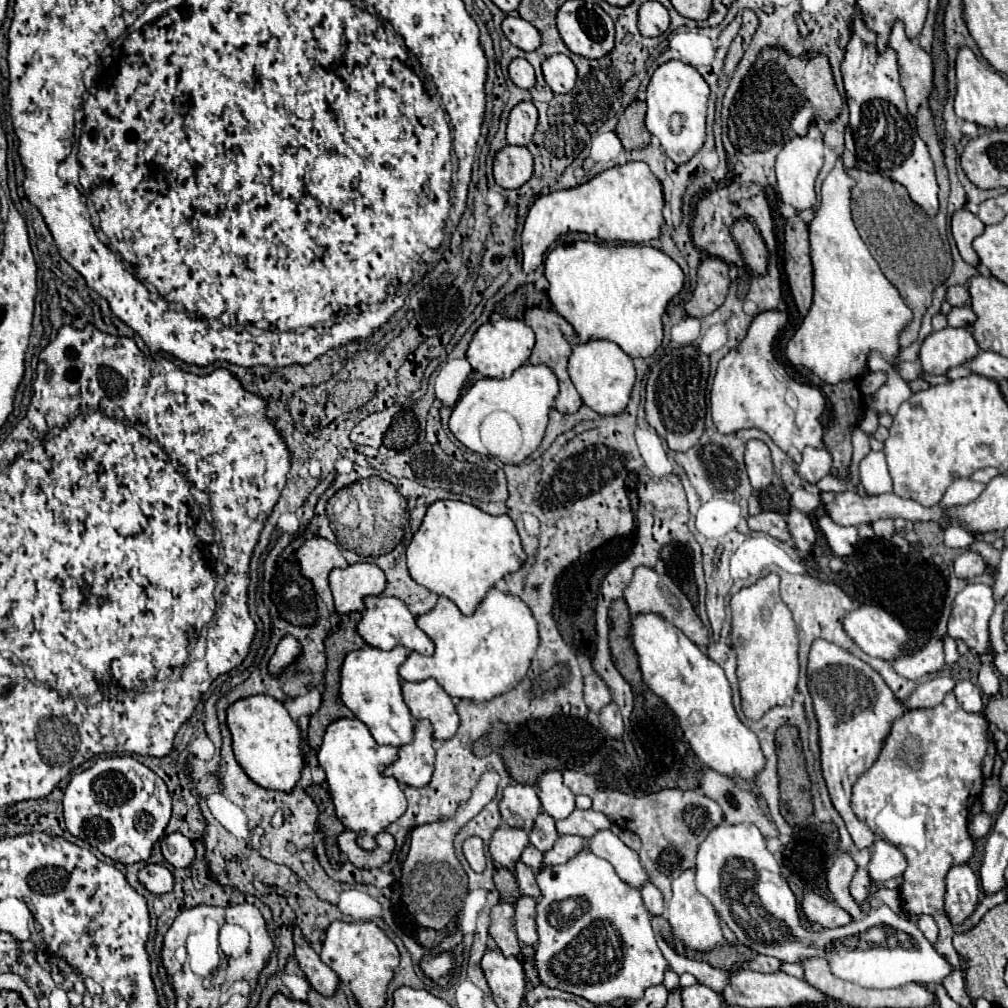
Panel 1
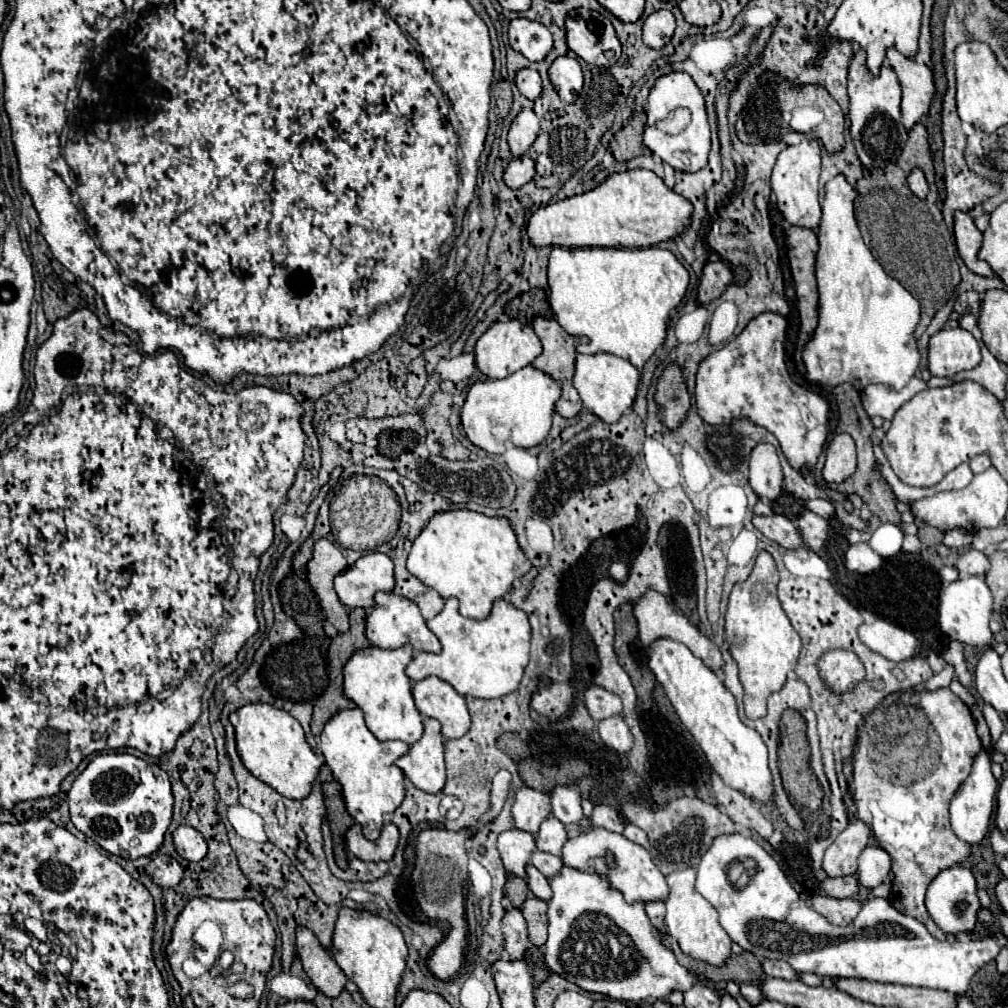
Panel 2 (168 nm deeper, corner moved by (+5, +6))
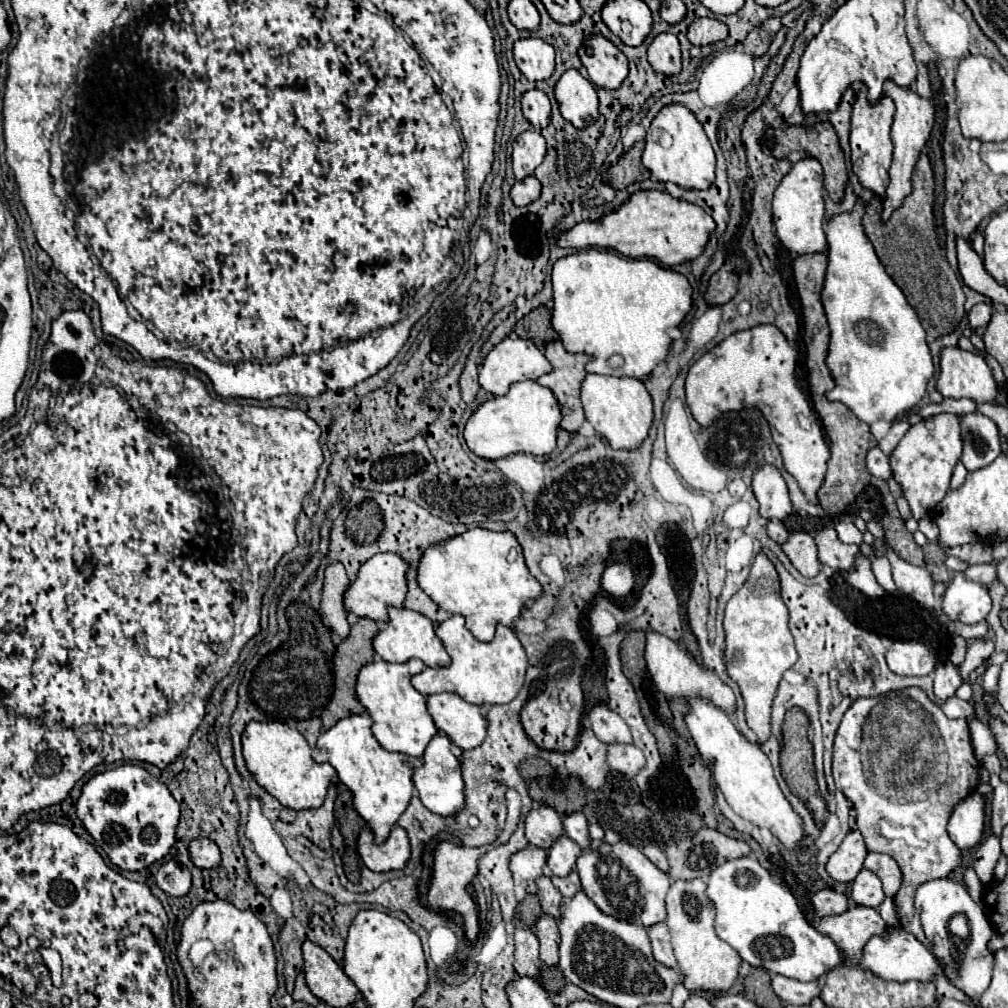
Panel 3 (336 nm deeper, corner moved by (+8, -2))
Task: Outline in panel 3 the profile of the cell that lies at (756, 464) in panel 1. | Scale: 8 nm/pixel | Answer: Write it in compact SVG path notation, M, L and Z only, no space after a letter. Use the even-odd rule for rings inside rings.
M764 464L756 470L752 478L752 492L760 504L760 514L766 520L784 520L792 512L786 482L772 464Z

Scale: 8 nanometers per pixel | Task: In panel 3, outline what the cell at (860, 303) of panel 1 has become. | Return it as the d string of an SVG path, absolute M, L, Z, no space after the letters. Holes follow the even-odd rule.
M858 200L852 212L836 214L826 222L828 268L822 288L822 304L830 326L826 366L830 370L830 376L834 378L834 388L828 390L824 396L828 400L844 402L862 422L874 424L876 420L892 420L918 406L918 402L926 394L926 384L934 374L934 366L928 344L924 340L926 332L914 308L906 302L902 290L894 284L894 280L890 280L890 276L882 268L860 224L862 214L864 202Z

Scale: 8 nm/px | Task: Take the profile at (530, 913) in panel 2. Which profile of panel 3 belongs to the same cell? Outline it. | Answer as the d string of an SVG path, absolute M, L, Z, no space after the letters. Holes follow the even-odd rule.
M542 914L534 924L534 934L540 942L540 960L548 966L558 964L558 926L548 914Z

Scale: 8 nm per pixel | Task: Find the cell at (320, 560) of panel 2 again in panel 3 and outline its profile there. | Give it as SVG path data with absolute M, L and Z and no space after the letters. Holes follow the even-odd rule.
M332 562L324 570L324 586L320 598L320 614L328 622L334 634L346 638L350 634L350 626L346 622L346 610L342 604L342 594L348 588L348 576L340 562Z

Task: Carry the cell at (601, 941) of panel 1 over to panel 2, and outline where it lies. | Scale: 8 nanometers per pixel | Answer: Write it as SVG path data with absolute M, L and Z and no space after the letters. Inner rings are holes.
M565 866L559 876L549 880L553 888L553 898L547 902L549 910L549 940L545 944L545 964L551 968L551 972L567 978L569 982L577 984L579 988L587 992L599 992L613 1000L621 1002L639 1002L645 998L653 1000L665 1000L671 992L679 990L685 992L693 984L701 982L707 988L713 988L721 998L725 996L723 990L717 990L713 982L701 980L695 974L691 974L687 968L683 968L675 954L665 948L659 940L659 934L655 934L655 928L651 926L645 906L643 904L627 904L621 892L611 890L607 880L599 878L597 874L579 872L575 868Z

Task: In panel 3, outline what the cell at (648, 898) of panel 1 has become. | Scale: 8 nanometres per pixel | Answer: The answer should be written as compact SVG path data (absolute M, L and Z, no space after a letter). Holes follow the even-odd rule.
M658 922L658 924L652 924L648 928L648 934L650 934L650 940L652 940L652 950L654 950L654 958L660 962L660 964L666 964L670 968L676 968L678 962L674 958L674 952L672 952L672 946L670 946L670 934L668 934L668 928L664 922Z

